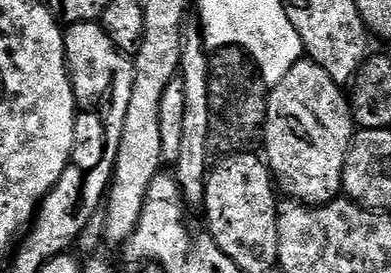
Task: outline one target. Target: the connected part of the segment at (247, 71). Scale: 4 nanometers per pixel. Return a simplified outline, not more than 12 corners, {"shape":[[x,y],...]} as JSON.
{"shape":[[240,46],[209,59],[209,145],[265,141],[270,87]]}

